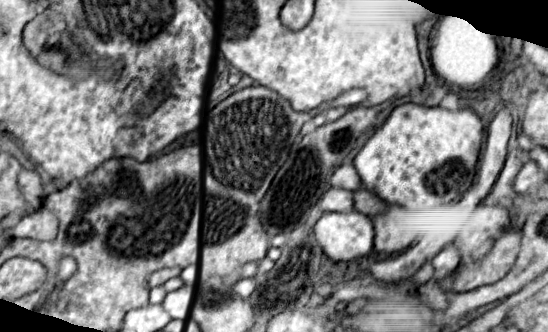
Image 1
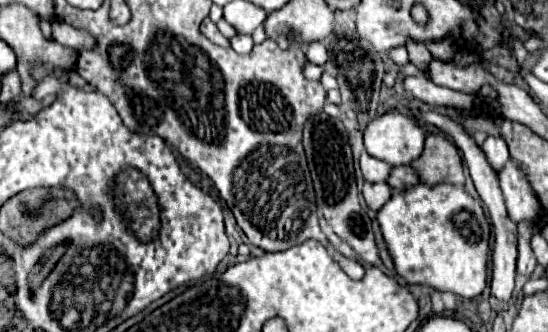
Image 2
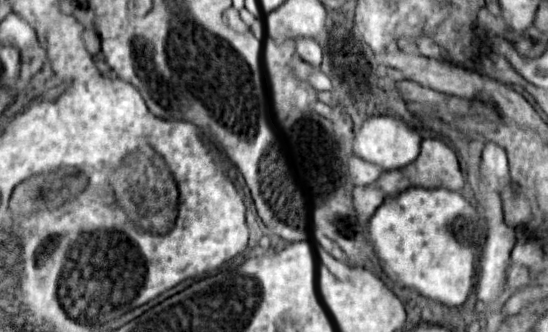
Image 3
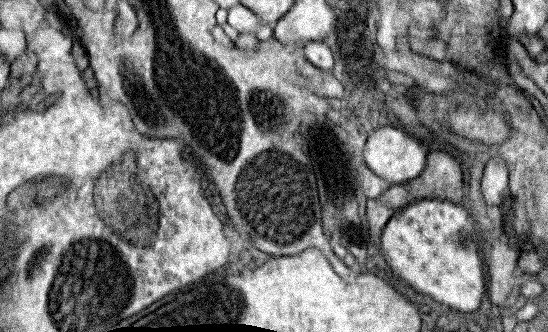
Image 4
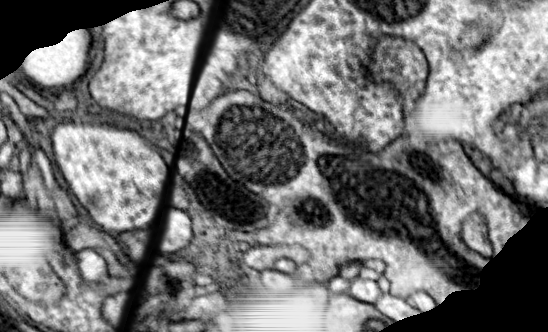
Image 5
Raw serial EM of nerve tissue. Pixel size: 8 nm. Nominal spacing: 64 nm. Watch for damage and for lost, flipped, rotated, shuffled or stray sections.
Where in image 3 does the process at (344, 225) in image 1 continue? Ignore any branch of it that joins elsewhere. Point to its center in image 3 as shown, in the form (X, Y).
(383, 141)

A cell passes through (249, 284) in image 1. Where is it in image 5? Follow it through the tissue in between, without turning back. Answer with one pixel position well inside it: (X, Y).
(275, 281)

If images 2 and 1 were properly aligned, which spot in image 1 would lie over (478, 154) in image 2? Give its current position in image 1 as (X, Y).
(431, 247)

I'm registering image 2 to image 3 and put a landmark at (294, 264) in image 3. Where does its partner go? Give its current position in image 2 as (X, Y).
(276, 272)

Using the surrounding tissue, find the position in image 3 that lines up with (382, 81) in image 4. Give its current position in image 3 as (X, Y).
(369, 75)

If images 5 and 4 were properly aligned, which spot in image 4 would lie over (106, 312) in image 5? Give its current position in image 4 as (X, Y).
(508, 133)

